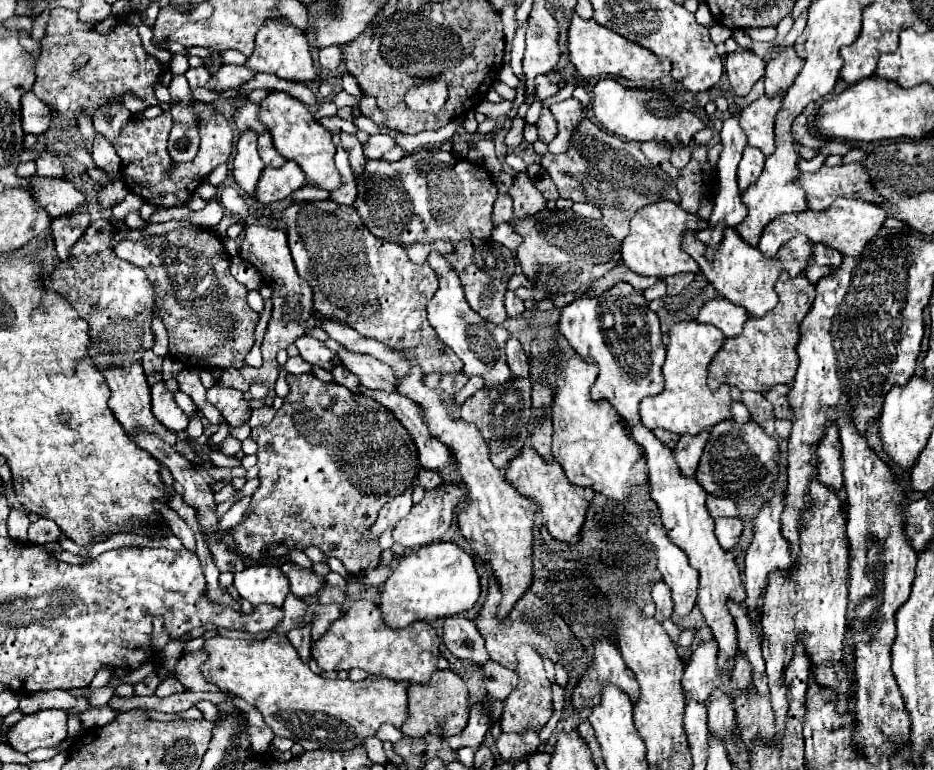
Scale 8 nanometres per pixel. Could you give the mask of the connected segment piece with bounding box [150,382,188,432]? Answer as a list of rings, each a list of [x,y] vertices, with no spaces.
[[[156,382],[150,386],[152,390],[152,412],[156,412],[156,418],[172,432],[186,430],[188,416],[176,406],[174,394],[166,388],[164,382]]]

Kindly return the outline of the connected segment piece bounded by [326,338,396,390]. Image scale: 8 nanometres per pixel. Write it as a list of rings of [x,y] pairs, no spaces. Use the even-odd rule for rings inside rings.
[[[326,340],[326,346],[330,350],[334,350],[340,358],[340,362],[352,370],[360,384],[364,384],[366,388],[378,388],[378,390],[394,390],[392,384],[396,382],[394,380],[394,374],[392,374],[392,368],[380,360],[376,360],[374,356],[370,354],[350,354],[348,350],[344,350],[338,342],[334,340]]]

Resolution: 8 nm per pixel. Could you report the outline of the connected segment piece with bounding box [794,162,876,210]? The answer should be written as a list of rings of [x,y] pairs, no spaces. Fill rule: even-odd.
[[[860,162],[840,164],[834,168],[822,166],[816,172],[802,172],[794,184],[804,188],[810,210],[828,208],[836,196],[854,196],[876,202],[876,192],[868,192],[868,184],[864,184]]]

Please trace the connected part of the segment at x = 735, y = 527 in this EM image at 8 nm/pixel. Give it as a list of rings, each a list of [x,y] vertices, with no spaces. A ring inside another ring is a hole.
[[[716,518],[716,538],[724,550],[730,550],[742,534],[740,518]]]

